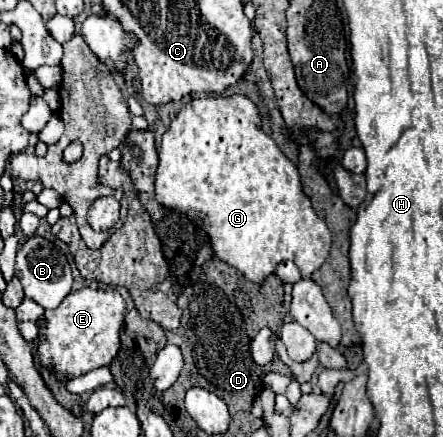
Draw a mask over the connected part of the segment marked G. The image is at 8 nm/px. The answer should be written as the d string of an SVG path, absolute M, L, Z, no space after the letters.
M243 95L191 99L171 121L169 131L161 137L159 167L155 175L155 201L167 209L185 213L211 237L217 257L235 267L255 285L265 283L277 271L281 261L295 261L303 279L319 269L331 249L331 231L311 209L299 181L297 167L279 151L269 135L257 129L257 107Z

